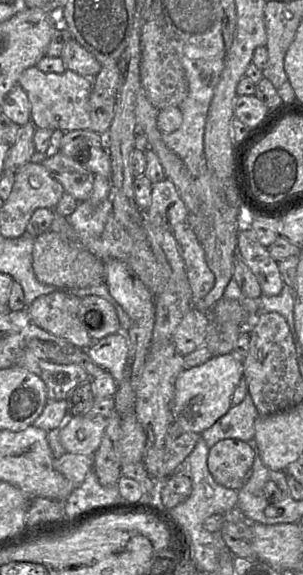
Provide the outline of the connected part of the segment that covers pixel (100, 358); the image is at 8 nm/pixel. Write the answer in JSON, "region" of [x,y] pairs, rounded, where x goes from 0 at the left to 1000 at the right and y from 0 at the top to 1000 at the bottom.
{"region":[[[406,577],[356,583],[284,607],[300,626],[399,661],[426,628],[426,595]]]}

